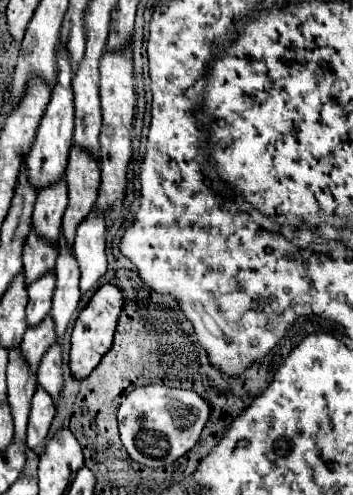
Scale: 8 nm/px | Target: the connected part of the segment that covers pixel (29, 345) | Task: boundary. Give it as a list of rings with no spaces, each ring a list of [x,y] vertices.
[[[47,314],[47,318],[43,318],[43,322],[39,322],[39,326],[29,326],[25,330],[23,342],[21,342],[21,352],[27,358],[27,364],[33,372],[37,372],[37,366],[45,354],[45,350],[57,340],[55,334],[55,322],[51,318],[51,314]]]

